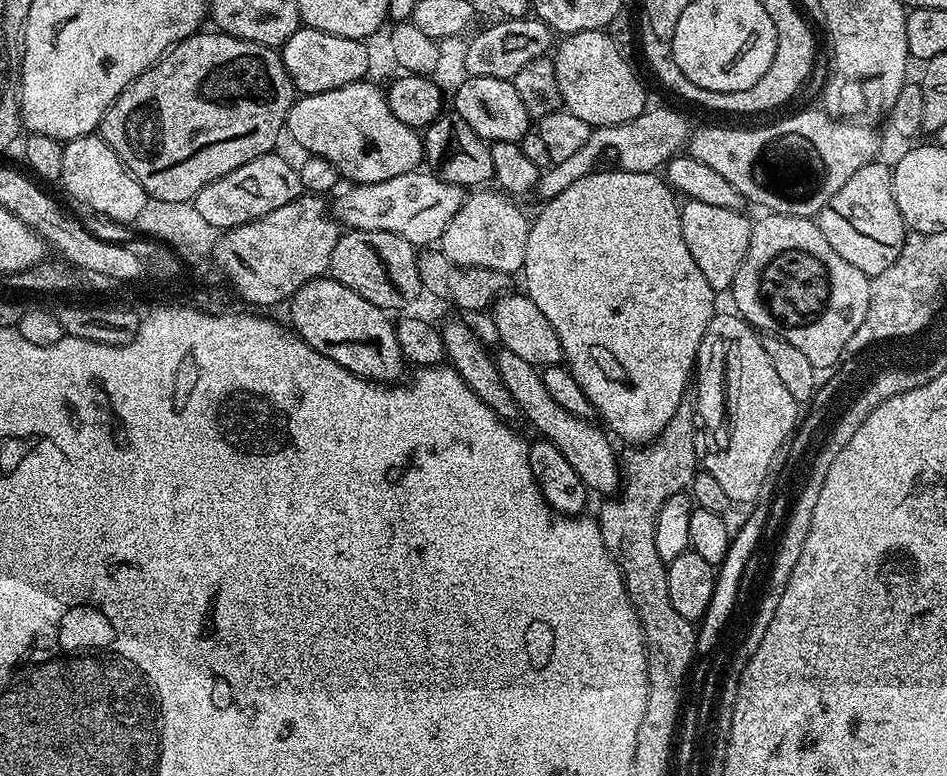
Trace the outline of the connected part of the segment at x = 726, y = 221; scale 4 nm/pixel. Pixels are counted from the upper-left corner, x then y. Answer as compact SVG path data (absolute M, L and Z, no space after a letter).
M688 200L681 207L680 221L682 222L682 238L686 238L686 250L690 250L690 258L694 258L694 262L698 262L698 270L702 270L702 275L706 277L706 282L710 282L713 292L727 293L731 289L732 279L738 274L738 270L746 258L746 250L750 246L750 234L752 233L750 220L747 220L736 208L710 206L706 202Z

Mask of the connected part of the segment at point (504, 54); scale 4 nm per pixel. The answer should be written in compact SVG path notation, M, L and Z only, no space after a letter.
M535 18L497 20L497 24L482 29L476 37L468 40L466 70L470 76L511 80L527 63L549 55L554 44L554 33L547 24Z

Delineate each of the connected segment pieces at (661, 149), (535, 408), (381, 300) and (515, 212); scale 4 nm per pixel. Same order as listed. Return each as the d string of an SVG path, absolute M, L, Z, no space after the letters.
M649 107L630 122L622 122L618 126L593 128L590 138L586 138L585 144L571 158L557 164L549 163L548 167L541 171L535 195L540 196L541 201L558 198L558 194L562 194L566 186L574 186L578 178L586 178L597 169L656 172L663 169L668 161L687 145L689 135L687 118L672 108Z
M500 348L495 353L494 359L498 370L502 374L502 382L506 382L506 390L514 398L514 402L520 407L521 417L529 420L537 428L543 439L549 440L562 454L566 454L566 462L574 466L574 474L582 478L582 482L588 487L589 493L601 492L601 497L608 498L621 487L621 461L618 459L618 452L612 449L613 441L609 433L603 427L598 428L591 421L585 421L570 410L562 410L544 385L544 377L538 371L535 364L518 358L518 354L510 354L510 350Z
M348 230L340 235L334 246L334 254L330 254L330 276L331 279L342 282L342 286L354 290L354 294L362 294L366 302L374 302L374 306L385 310L404 308L422 296L417 255L417 245L406 242L406 238L398 234L390 234L382 230Z
M488 190L473 191L465 199L458 214L450 218L450 226L446 226L440 235L438 247L446 254L446 258L450 258L450 262L462 268L489 268L509 274L519 273L526 258L529 217L524 217L523 210L516 205L519 203L504 192L484 191Z

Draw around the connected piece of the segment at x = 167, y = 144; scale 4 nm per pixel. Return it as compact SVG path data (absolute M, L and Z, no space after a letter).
M201 30L172 45L157 64L122 90L100 122L99 135L115 150L118 158L122 158L153 200L183 204L195 201L196 195L210 182L273 151L277 147L276 139L280 132L282 136L288 123L294 89L279 51L253 40L211 31Z

